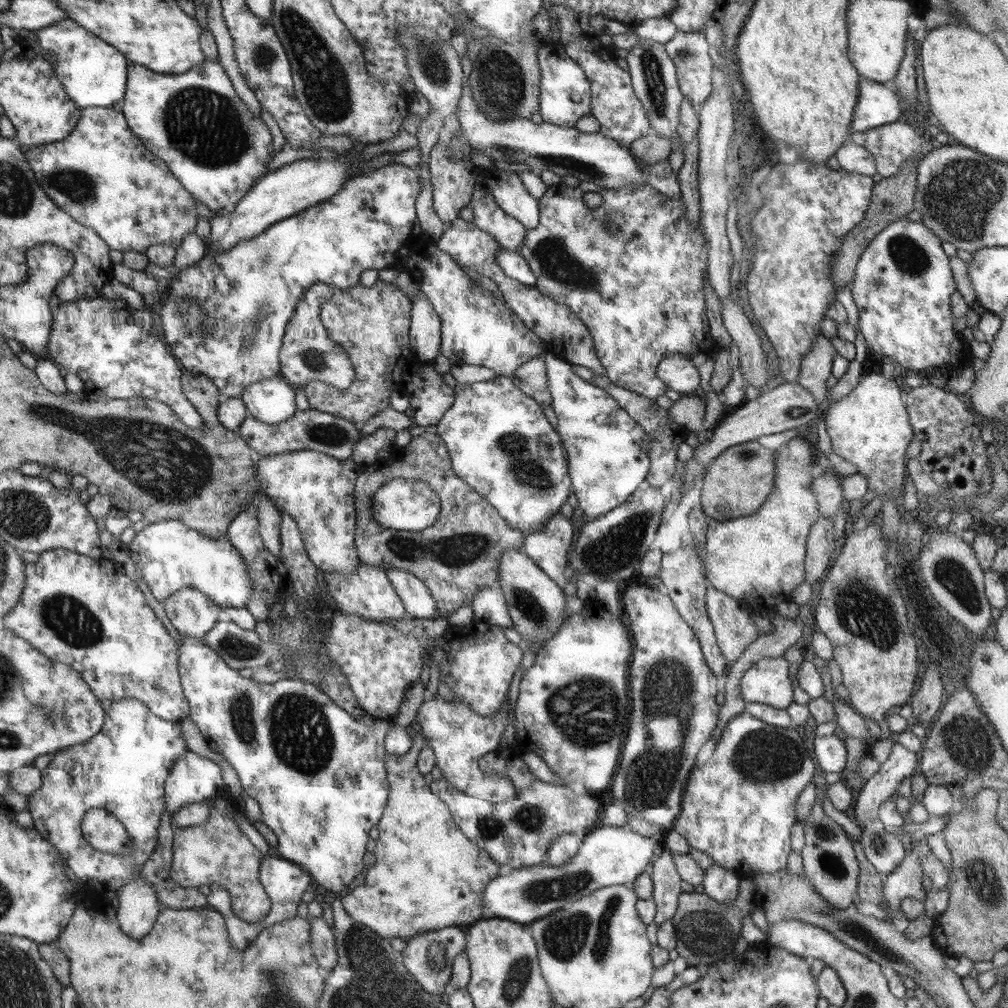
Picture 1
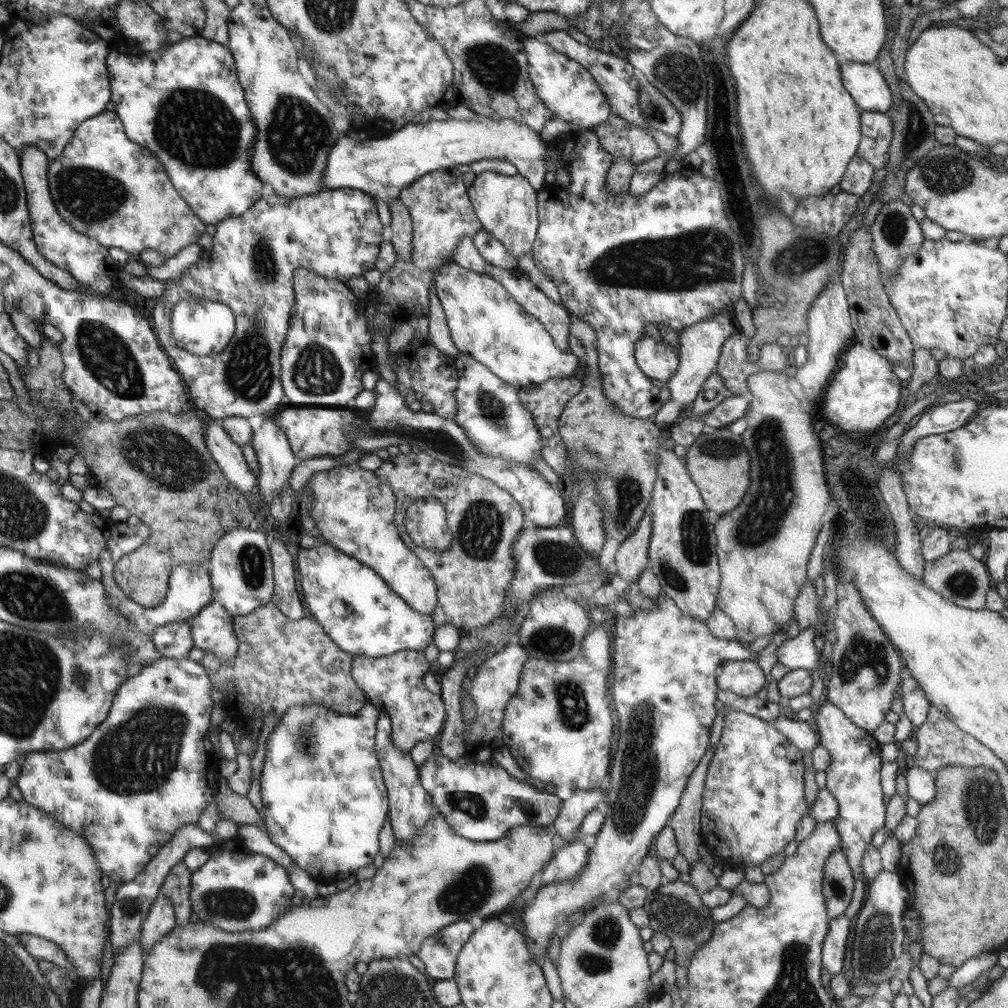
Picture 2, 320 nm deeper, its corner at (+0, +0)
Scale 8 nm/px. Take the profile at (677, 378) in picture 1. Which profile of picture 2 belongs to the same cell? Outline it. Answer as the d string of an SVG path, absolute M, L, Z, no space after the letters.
M644 335L634 345L634 359L648 378L667 381L678 368L679 357L664 339Z

